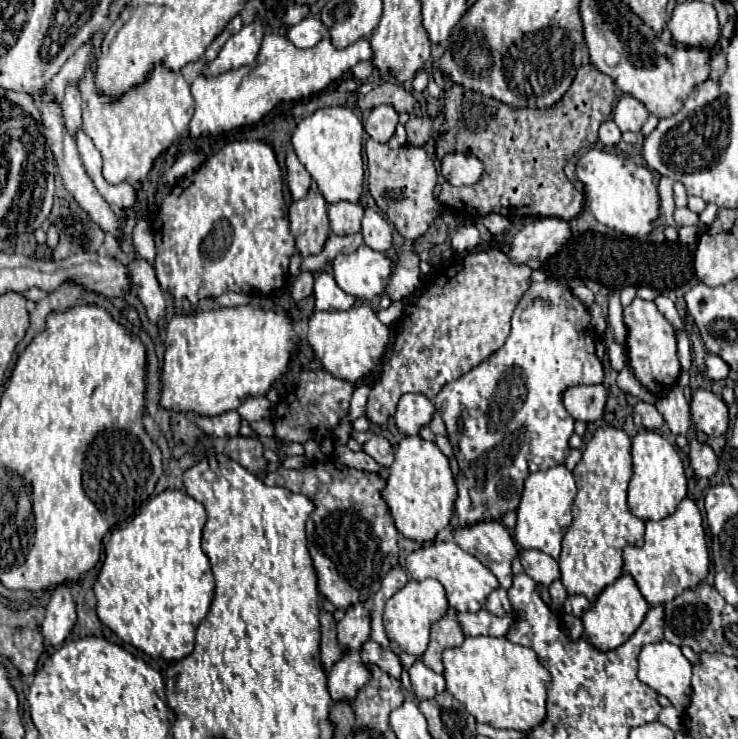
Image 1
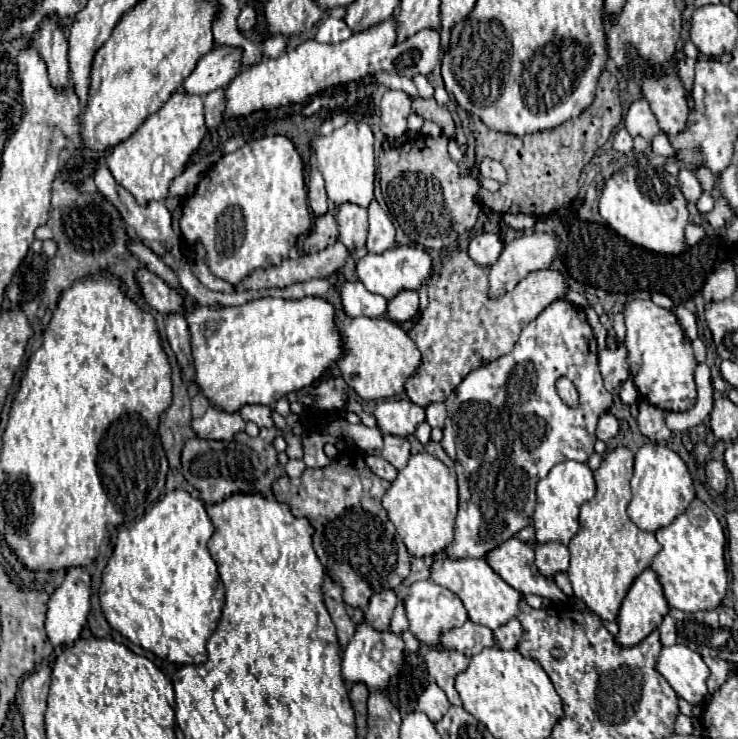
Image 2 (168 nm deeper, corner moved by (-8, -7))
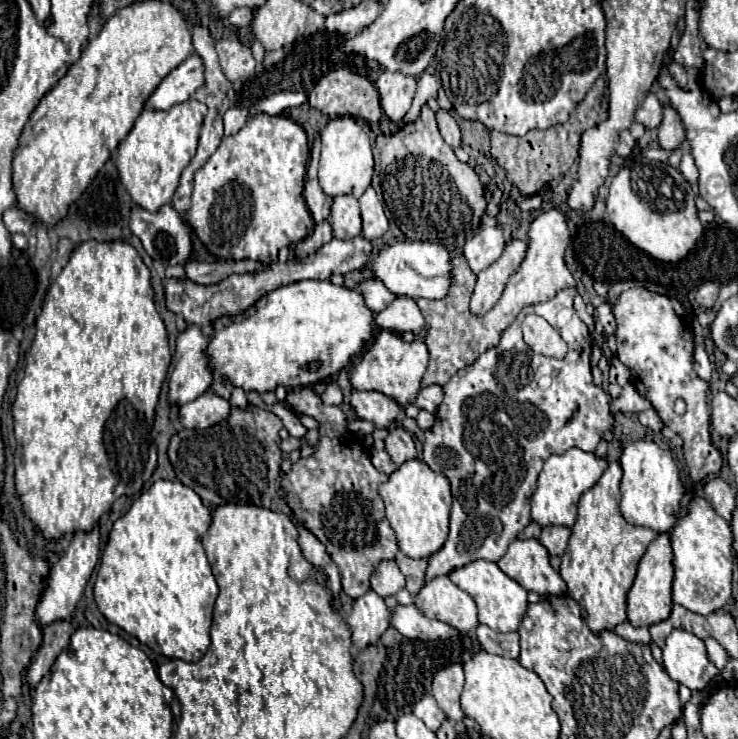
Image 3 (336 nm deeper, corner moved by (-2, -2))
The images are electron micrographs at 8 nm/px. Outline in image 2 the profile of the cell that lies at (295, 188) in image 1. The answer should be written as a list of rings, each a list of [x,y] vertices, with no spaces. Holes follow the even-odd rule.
[[[310,164],[310,182],[308,182],[308,204],[314,212],[314,216],[326,214],[328,212],[328,198],[324,190],[324,178],[318,172],[316,164]]]

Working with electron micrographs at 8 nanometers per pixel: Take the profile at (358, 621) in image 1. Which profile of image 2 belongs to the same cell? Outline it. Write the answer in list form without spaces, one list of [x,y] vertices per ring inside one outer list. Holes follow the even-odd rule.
[[[382,590],[370,598],[370,604],[364,616],[368,618],[368,622],[372,622],[372,626],[376,626],[376,630],[388,630],[398,602],[400,600],[396,596],[396,590]]]

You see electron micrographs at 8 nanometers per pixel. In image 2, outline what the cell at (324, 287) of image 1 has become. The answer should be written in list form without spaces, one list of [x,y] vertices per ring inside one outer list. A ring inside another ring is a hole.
[[[346,282],[342,286],[342,306],[348,316],[368,316],[368,318],[378,318],[386,314],[388,310],[388,300],[380,294],[372,294],[366,290],[362,282]]]

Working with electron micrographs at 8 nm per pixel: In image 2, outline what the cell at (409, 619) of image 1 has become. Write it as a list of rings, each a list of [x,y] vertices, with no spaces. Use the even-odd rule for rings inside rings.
[[[424,580],[424,582],[414,582],[408,590],[408,600],[406,600],[406,614],[410,620],[410,630],[414,632],[414,636],[426,644],[436,644],[438,636],[454,626],[462,626],[468,620],[468,612],[462,604],[462,600],[450,592],[448,588],[432,582],[432,580]]]

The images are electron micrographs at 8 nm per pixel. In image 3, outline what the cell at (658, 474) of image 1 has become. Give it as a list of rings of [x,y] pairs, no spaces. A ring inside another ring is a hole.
[[[634,441],[624,449],[620,465],[624,471],[620,483],[620,511],[624,519],[630,525],[642,525],[654,529],[656,533],[666,533],[666,529],[670,529],[670,525],[678,519],[680,501],[684,497],[684,487],[672,455],[660,449],[654,441]]]

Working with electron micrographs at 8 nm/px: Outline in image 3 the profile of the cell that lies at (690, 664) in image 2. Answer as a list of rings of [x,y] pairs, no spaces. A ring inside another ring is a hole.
[[[674,629],[666,637],[662,665],[672,681],[686,685],[690,691],[704,689],[720,673],[708,659],[704,641],[684,629]]]

